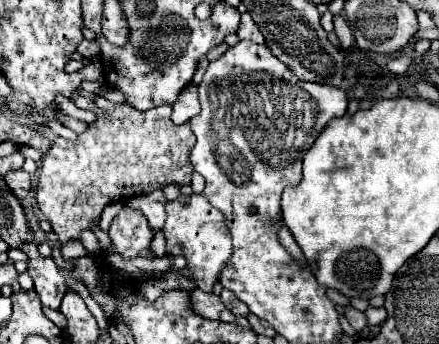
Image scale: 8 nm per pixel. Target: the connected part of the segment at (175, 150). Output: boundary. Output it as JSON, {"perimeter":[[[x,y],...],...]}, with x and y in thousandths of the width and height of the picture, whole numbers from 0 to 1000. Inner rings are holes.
{"perimeter":[[[226,276],[207,294],[239,334],[221,334],[171,410],[125,404],[89,485],[84,596],[121,654],[139,706],[185,695],[189,672],[207,672],[253,584],[335,567],[380,532],[435,532],[440,485],[431,445],[444,427],[444,392],[431,358],[399,363],[390,352],[390,305],[321,328],[289,299],[257,299]]]}

